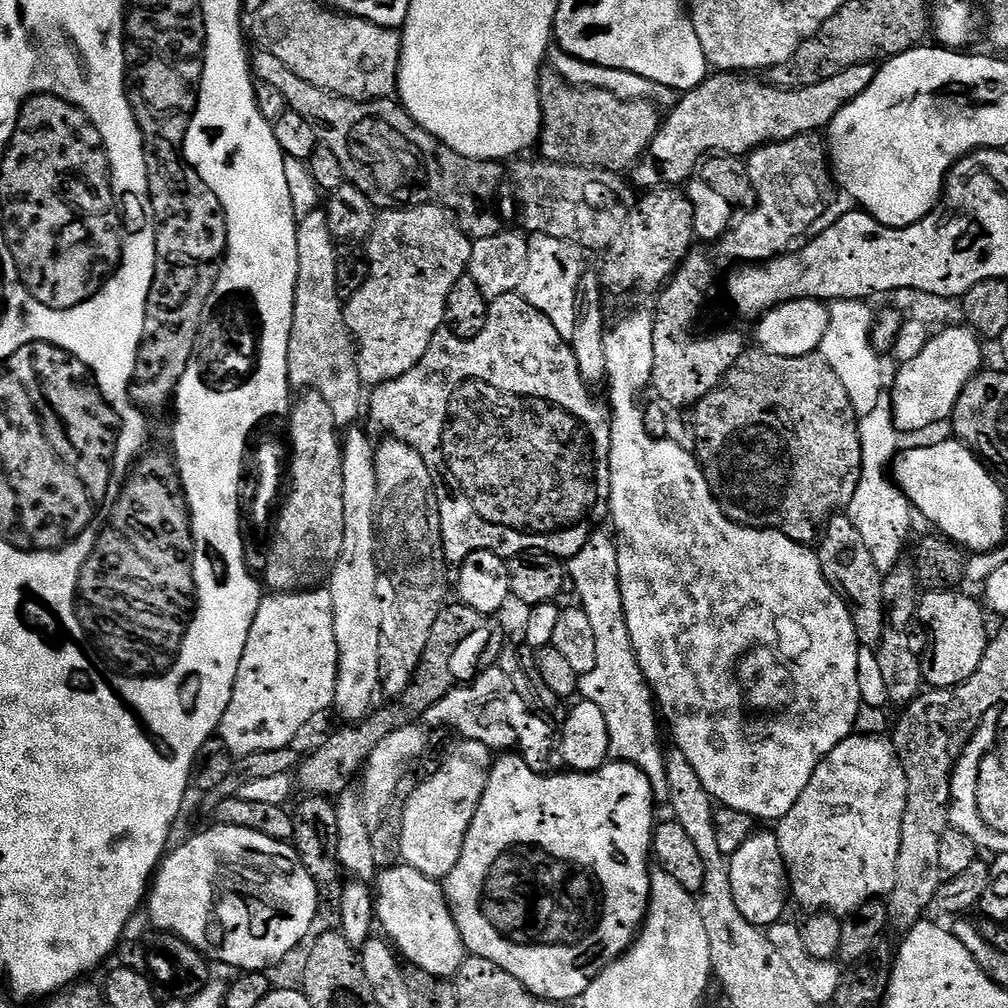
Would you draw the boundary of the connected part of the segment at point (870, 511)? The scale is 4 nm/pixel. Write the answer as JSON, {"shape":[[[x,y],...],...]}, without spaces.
{"shape":[[[884,395],[878,398],[878,406],[870,410],[870,414],[859,417],[860,441],[862,442],[862,474],[858,482],[858,490],[854,490],[854,498],[846,509],[846,514],[858,526],[858,534],[862,534],[870,554],[874,558],[874,566],[878,566],[881,574],[893,572],[901,563],[900,555],[908,544],[908,535],[912,532],[912,516],[914,509],[904,492],[894,483],[890,469],[901,451],[902,433],[896,426],[892,413],[892,397]]]}

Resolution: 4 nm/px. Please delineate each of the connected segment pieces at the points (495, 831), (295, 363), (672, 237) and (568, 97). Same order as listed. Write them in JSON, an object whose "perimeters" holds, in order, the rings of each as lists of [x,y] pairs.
{"perimeters":[[[[504,754],[493,763],[488,785],[486,786],[486,794],[482,794],[482,802],[478,806],[474,822],[466,834],[466,842],[462,846],[462,854],[458,858],[458,866],[454,866],[454,870],[450,870],[450,874],[443,877],[442,887],[444,897],[448,900],[448,909],[451,910],[454,922],[458,926],[464,947],[471,955],[486,958],[490,962],[494,962],[494,966],[502,966],[502,970],[506,970],[506,974],[514,974],[514,978],[518,978],[518,982],[522,982],[522,986],[526,986],[526,990],[532,993],[533,997],[539,998],[541,1001],[543,1001],[542,999],[579,1001],[583,997],[584,991],[590,986],[590,982],[594,982],[594,978],[598,978],[601,970],[607,968],[616,957],[622,956],[628,951],[628,948],[632,945],[632,941],[639,936],[640,930],[644,926],[644,918],[648,914],[648,901],[652,899],[652,891],[650,890],[652,872],[650,871],[650,867],[648,868],[648,860],[650,864],[650,857],[653,855],[652,833],[654,831],[654,819],[652,820],[652,815],[656,812],[656,803],[658,803],[658,800],[652,791],[650,778],[646,778],[644,771],[633,764],[609,762],[601,766],[596,772],[564,770],[561,776],[543,776],[542,773],[543,771],[532,768],[520,754]]],[[[327,211],[308,212],[305,216],[303,213],[296,225],[296,237],[298,282],[288,343],[288,382],[293,389],[322,394],[334,413],[334,422],[338,426],[352,426],[362,416],[366,388],[360,382],[356,365],[358,348],[352,333],[348,331],[344,320],[345,305],[338,294],[338,241],[330,234]]],[[[665,186],[645,191],[644,196],[635,201],[632,213],[626,218],[618,238],[603,253],[604,265],[598,268],[600,283],[605,293],[620,296],[623,292],[632,292],[635,288],[648,288],[651,284],[663,285],[672,273],[680,267],[680,261],[688,255],[694,244],[694,210],[688,200],[687,191],[676,186]]],[[[555,70],[540,73],[540,105],[542,126],[538,141],[539,155],[556,164],[574,164],[577,168],[605,168],[608,172],[623,173],[643,157],[648,144],[655,138],[662,123],[662,112],[648,98],[624,100],[601,88],[581,88],[572,84]]]]}

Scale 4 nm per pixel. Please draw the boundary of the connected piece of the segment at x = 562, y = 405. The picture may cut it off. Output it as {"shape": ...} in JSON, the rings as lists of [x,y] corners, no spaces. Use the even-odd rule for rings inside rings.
{"shape":[[[511,292],[510,294],[502,294],[502,298],[491,301],[488,306],[488,317],[486,318],[486,330],[482,330],[482,334],[478,334],[472,340],[463,340],[458,338],[446,326],[434,334],[434,338],[430,342],[430,346],[426,350],[426,354],[422,354],[422,358],[418,362],[418,366],[414,366],[414,370],[406,370],[406,374],[402,374],[402,378],[394,378],[385,384],[375,385],[371,389],[370,399],[366,404],[366,416],[372,419],[372,424],[378,431],[384,432],[389,437],[404,440],[414,450],[418,450],[418,454],[422,454],[425,460],[434,465],[434,475],[436,478],[436,493],[440,495],[440,521],[442,522],[442,542],[444,543],[444,559],[449,565],[459,566],[464,563],[466,557],[471,552],[496,552],[499,556],[511,558],[522,554],[523,552],[548,552],[552,556],[561,558],[569,558],[578,554],[586,542],[591,538],[592,533],[601,527],[600,524],[609,519],[610,513],[608,503],[610,502],[610,446],[612,445],[612,422],[610,419],[610,408],[607,403],[598,401],[592,397],[593,389],[587,380],[584,380],[578,366],[578,358],[574,356],[574,350],[571,343],[562,335],[558,334],[558,330],[554,330],[554,322],[550,322],[550,318],[546,318],[546,314],[542,314],[542,310],[538,310],[534,306],[530,306],[530,302],[526,302],[526,298],[521,296],[519,292]]]}

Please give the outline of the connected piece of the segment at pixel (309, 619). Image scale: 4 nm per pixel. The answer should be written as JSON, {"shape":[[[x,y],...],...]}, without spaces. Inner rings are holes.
{"shape":[[[321,586],[306,592],[278,592],[268,594],[261,599],[258,614],[254,614],[254,622],[250,626],[250,634],[246,638],[246,650],[242,650],[242,662],[238,662],[238,678],[234,682],[234,690],[230,694],[230,706],[226,706],[226,714],[222,714],[222,722],[218,729],[219,739],[226,742],[233,757],[249,756],[262,750],[282,750],[294,742],[295,735],[306,722],[315,715],[325,714],[336,703],[336,639],[334,638],[334,606],[332,594],[327,587]]]}

